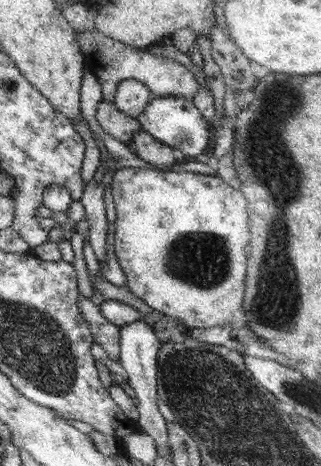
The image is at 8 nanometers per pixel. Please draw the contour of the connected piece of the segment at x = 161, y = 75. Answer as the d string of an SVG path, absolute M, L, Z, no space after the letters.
M97 27L78 32L77 37L81 43L82 52L86 56L85 65L88 65L98 77L106 101L114 101L118 84L127 79L136 79L145 83L156 96L174 96L174 98L186 98L192 101L198 97L201 88L194 73L168 57L154 56L144 48L130 47L102 33Z

